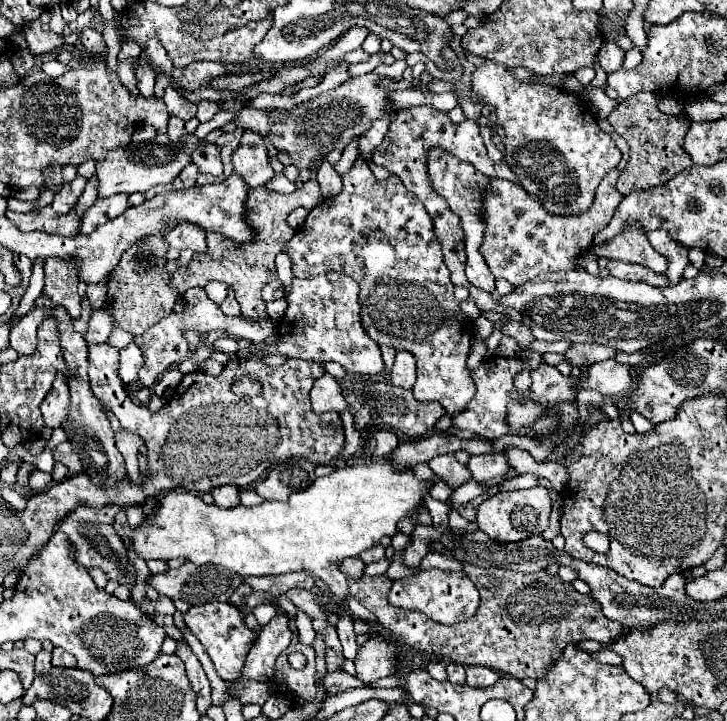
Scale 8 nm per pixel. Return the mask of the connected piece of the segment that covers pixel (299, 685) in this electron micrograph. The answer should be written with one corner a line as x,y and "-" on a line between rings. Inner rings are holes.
291,643
279,657
275,663
275,675
281,675
281,681
287,685
285,697
289,697
295,703
295,697
309,703
315,699
317,695
317,679
315,679
315,651
311,645
303,645
303,643
-
291,651
301,651
307,659
307,665
303,671
297,671
289,665
287,655

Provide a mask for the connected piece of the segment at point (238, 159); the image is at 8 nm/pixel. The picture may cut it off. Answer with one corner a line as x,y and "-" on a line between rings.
251,129
243,131
239,147
233,151
233,167
243,175
249,187
265,185
275,175
263,135

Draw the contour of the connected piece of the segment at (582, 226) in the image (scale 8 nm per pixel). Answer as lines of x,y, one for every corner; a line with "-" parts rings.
611,169
599,183
595,199
585,213
555,215
543,209
535,195
529,195
521,185
507,179
493,177
483,193
483,221
485,233
481,243
481,255
495,279
507,279
513,285
523,285
541,273
569,271
575,267
575,259
591,247
593,237
605,229
619,207
623,195
615,191
617,169

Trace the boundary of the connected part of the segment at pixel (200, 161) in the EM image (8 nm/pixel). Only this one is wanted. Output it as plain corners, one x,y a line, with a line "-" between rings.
199,141
199,147
191,153
191,161
199,169
199,173
207,173
207,175
215,175
215,177
223,175
221,153
219,153
219,147
215,147
213,143

